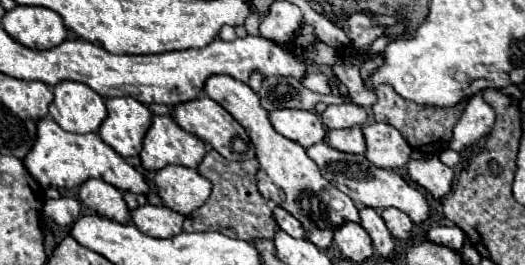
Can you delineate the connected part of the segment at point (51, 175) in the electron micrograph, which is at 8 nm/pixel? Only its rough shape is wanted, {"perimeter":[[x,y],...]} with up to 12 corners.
{"perimeter":[[49,115],[23,163],[43,187],[105,179],[149,191],[97,133],[63,131]]}

